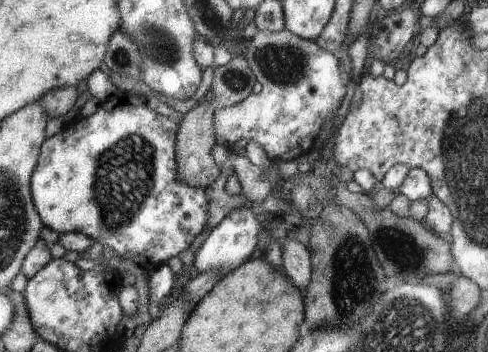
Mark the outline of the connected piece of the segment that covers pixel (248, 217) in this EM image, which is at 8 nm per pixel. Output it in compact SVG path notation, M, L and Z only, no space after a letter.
M244 206L232 210L218 226L211 229L208 238L195 253L194 267L200 273L210 271L215 272L218 276L228 275L252 258L252 253L256 251L261 227L262 222L259 221L257 215L252 213L250 208Z

